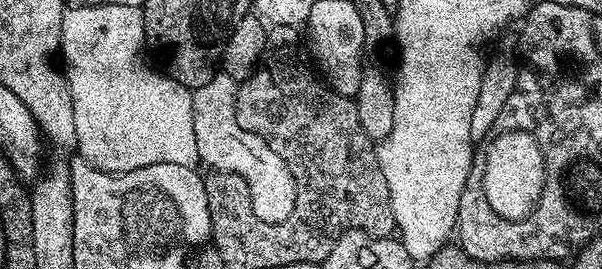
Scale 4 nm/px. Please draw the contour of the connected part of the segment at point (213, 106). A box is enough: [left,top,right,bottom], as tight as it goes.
[192,72,296,224]

